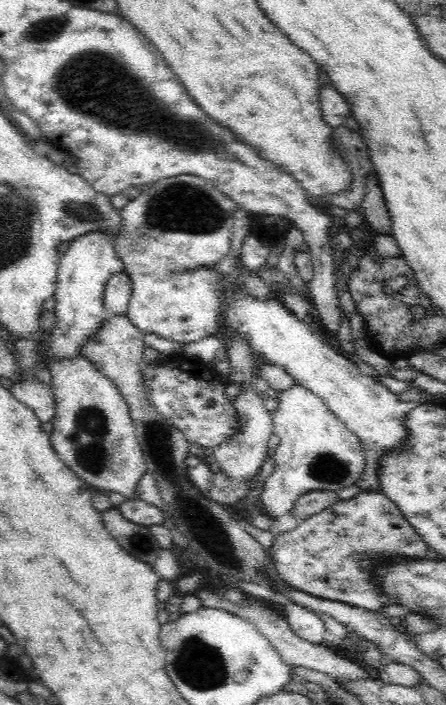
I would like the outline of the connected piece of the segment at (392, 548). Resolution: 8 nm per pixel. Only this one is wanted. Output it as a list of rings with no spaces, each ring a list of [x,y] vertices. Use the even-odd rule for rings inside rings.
[[[360,490],[360,492],[353,498],[339,500],[336,504],[332,504],[332,506],[322,510],[322,512],[309,516],[293,530],[285,531],[283,533],[275,531],[275,536],[271,543],[272,546],[270,546],[269,553],[271,560],[276,567],[276,572],[278,572],[277,576],[279,580],[285,582],[288,586],[291,586],[296,590],[301,590],[302,592],[307,592],[318,598],[327,598],[328,600],[344,602],[377,613],[382,610],[384,606],[390,606],[393,602],[389,595],[384,593],[383,590],[380,589],[380,585],[376,583],[376,573],[374,573],[374,570],[378,568],[378,563],[376,562],[378,562],[378,560],[392,560],[392,558],[395,558],[395,560],[398,560],[398,558],[426,558],[426,552],[428,552],[429,547],[416,532],[416,529],[404,518],[401,510],[381,490]]]

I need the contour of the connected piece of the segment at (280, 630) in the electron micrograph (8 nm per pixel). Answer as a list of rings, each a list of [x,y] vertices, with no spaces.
[[[201,588],[196,589],[195,593],[200,597],[200,602],[202,606],[206,608],[220,608],[222,610],[227,610],[248,622],[251,622],[272,644],[272,647],[276,648],[278,655],[284,660],[284,663],[292,666],[303,666],[307,669],[312,669],[321,673],[327,674],[328,677],[334,678],[337,680],[342,680],[343,682],[350,682],[350,680],[370,680],[372,678],[372,673],[367,668],[364,668],[363,663],[352,661],[346,656],[340,654],[338,648],[327,645],[323,646],[322,644],[312,644],[302,637],[294,634],[288,621],[284,616],[276,614],[270,608],[266,606],[258,605],[258,603],[251,603],[247,601],[246,606],[242,606],[240,603],[235,603],[228,601],[226,597],[222,597],[220,593],[216,591]]]

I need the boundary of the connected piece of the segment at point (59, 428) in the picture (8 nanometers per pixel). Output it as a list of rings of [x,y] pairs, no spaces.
[[[84,355],[45,363],[51,374],[55,415],[50,441],[64,464],[94,488],[137,498],[136,485],[147,471],[136,426],[118,387]]]

